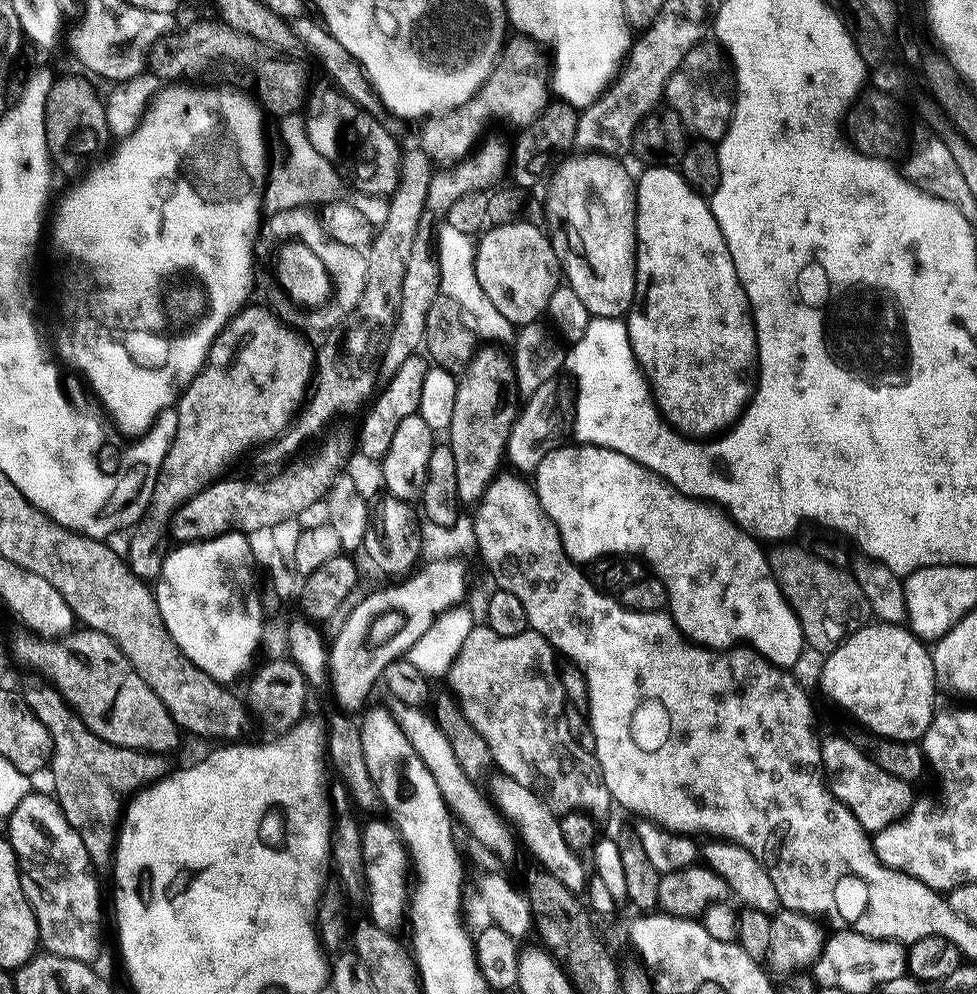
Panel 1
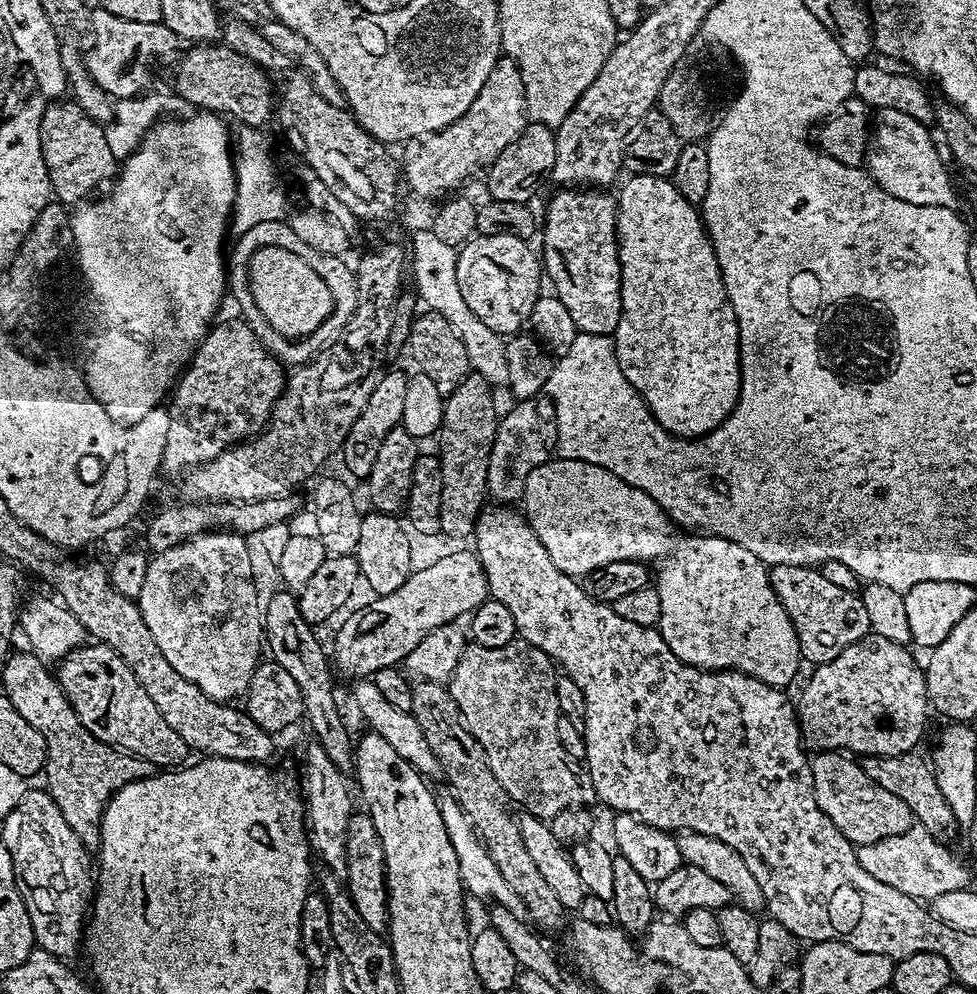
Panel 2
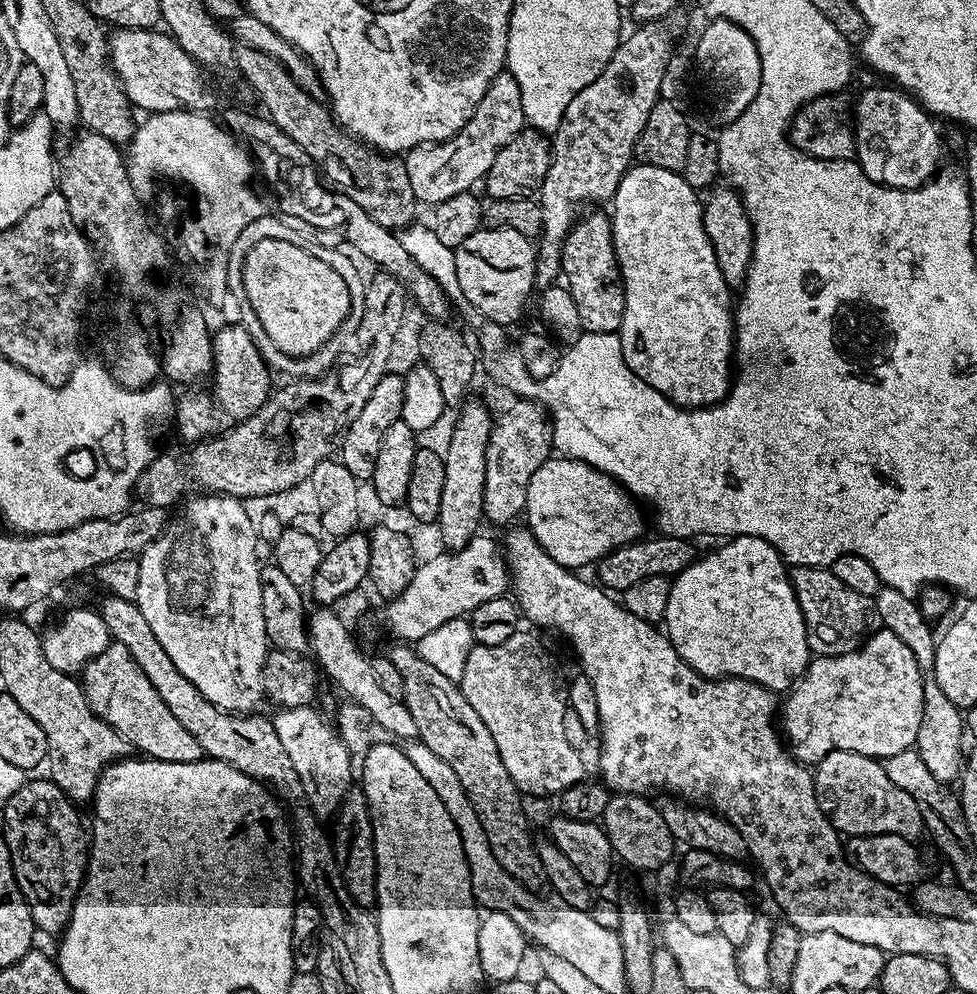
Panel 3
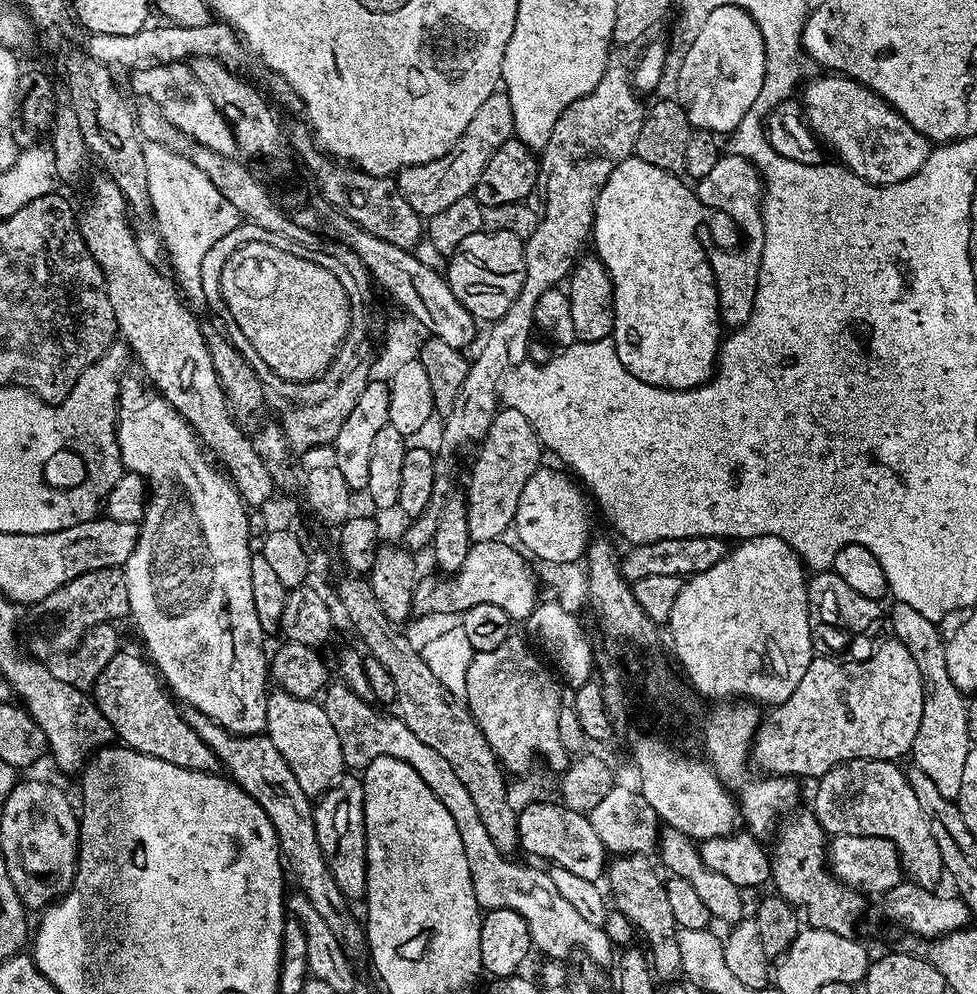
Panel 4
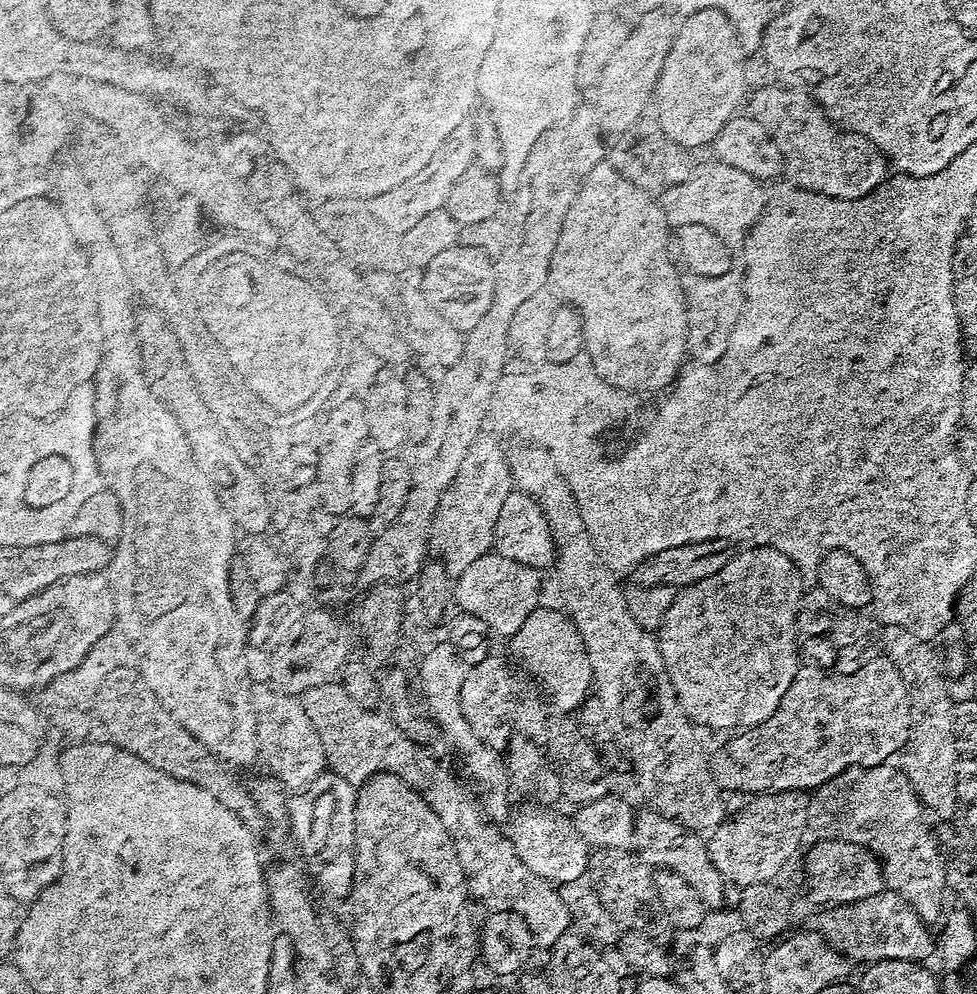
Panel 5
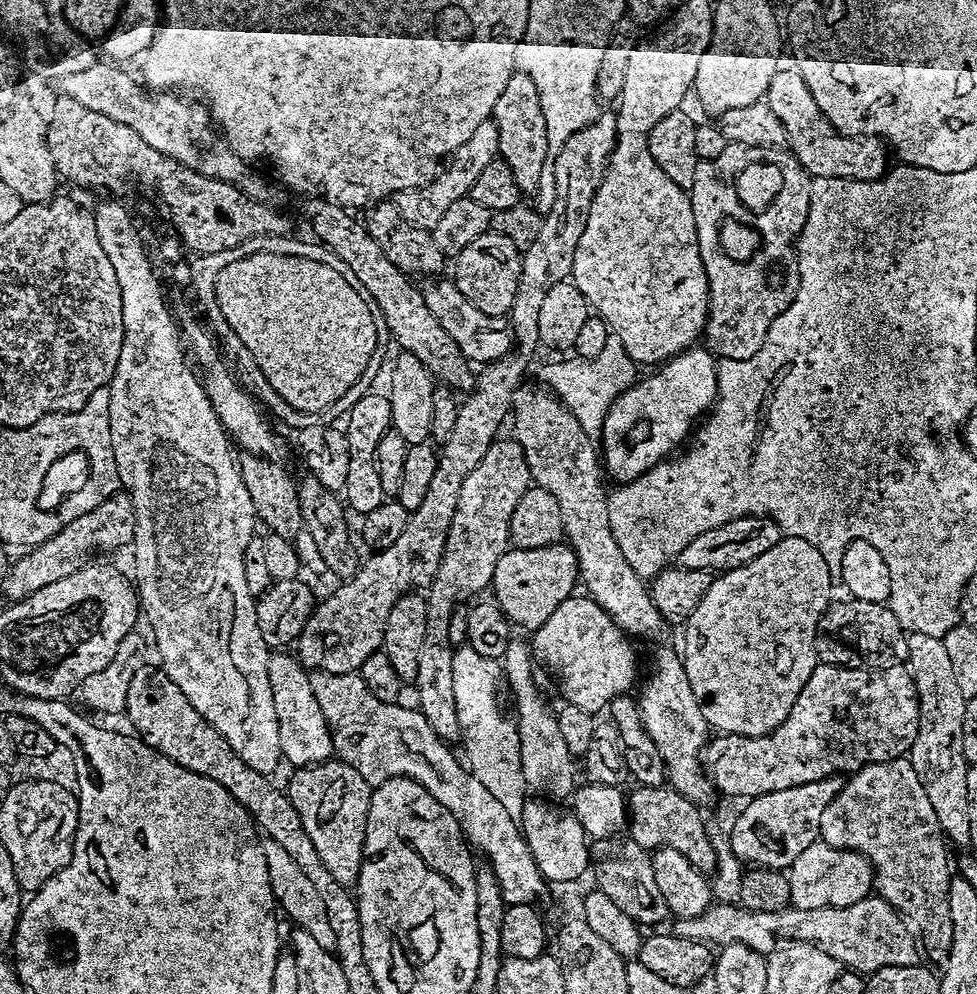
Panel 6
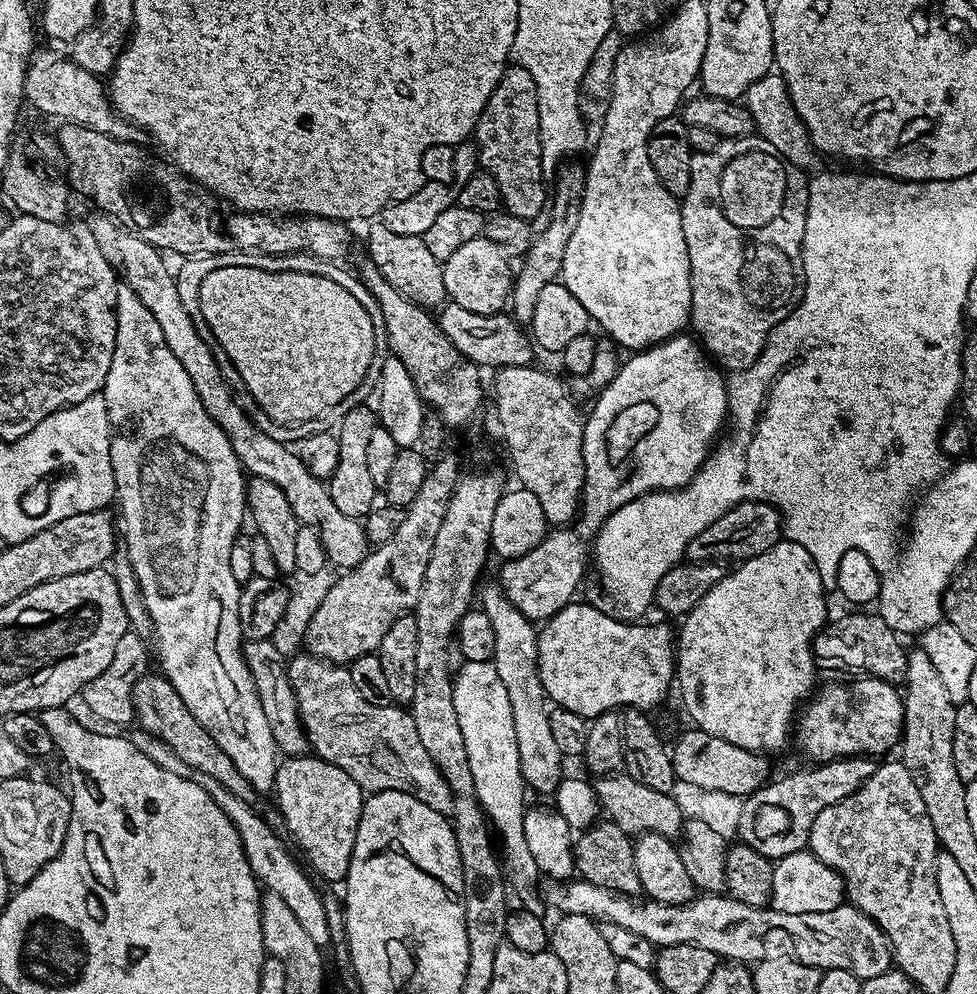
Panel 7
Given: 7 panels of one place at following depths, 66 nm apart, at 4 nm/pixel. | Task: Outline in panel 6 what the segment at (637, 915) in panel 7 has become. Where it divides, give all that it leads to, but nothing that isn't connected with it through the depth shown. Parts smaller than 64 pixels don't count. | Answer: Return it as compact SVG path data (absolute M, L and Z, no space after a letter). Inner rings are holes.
M869 894L841 908L798 910L789 906L774 913L748 912L735 904L716 902L698 918L677 919L675 923L675 935L687 940L700 940L709 946L745 944L761 954L773 952L782 941L804 940L826 950L845 969L861 974L871 974L886 966L910 966L918 960L913 929L878 894Z

